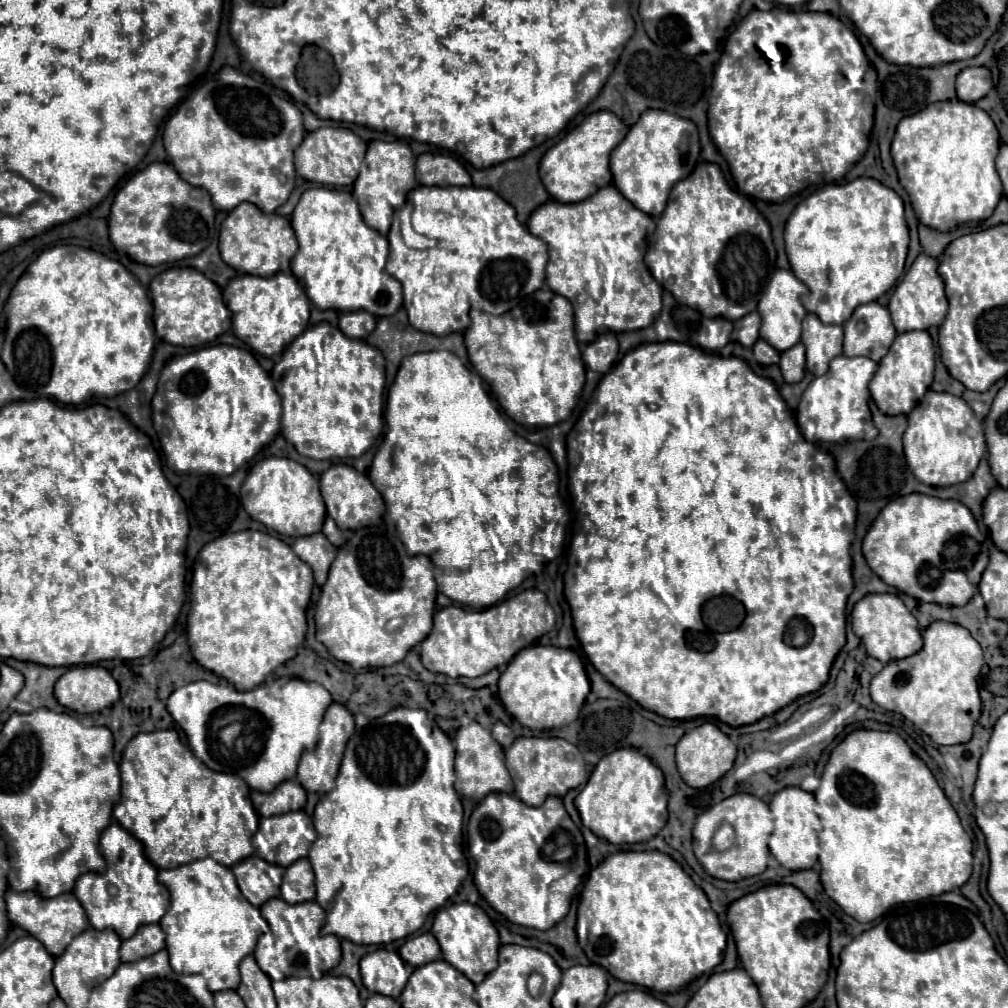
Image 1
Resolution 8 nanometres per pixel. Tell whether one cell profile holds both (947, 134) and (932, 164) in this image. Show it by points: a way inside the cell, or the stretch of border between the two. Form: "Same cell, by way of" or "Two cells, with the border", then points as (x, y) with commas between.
Same cell, by way of (943, 151)

